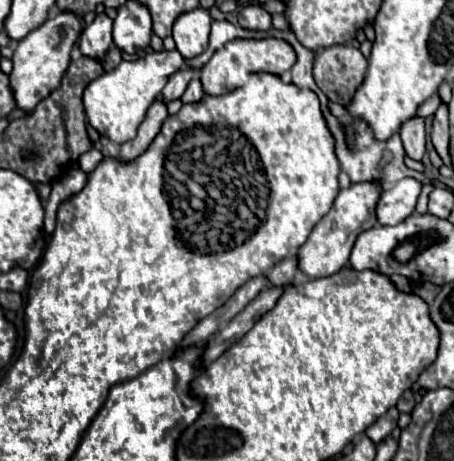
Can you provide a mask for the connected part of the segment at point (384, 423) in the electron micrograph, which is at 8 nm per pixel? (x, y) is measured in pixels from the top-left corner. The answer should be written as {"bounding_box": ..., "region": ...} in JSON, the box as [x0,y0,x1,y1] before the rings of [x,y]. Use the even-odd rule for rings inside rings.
{"bounding_box":[365,408,399,444],"region":[[[391,408],[389,412],[385,412],[385,416],[381,416],[379,420],[375,420],[367,430],[365,434],[375,442],[379,444],[383,438],[387,438],[391,434],[391,430],[397,426],[397,418],[399,418],[399,412],[397,408]]]}

